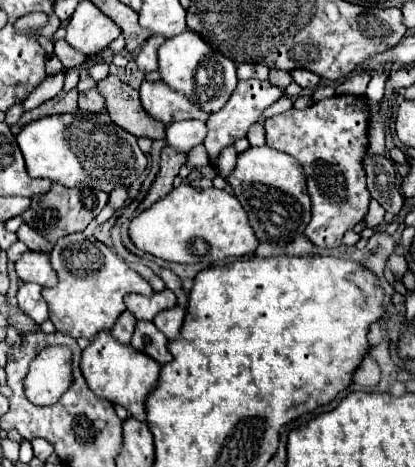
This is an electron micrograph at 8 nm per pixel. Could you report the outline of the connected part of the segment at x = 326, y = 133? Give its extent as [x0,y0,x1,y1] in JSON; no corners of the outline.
[265,96,369,248]

